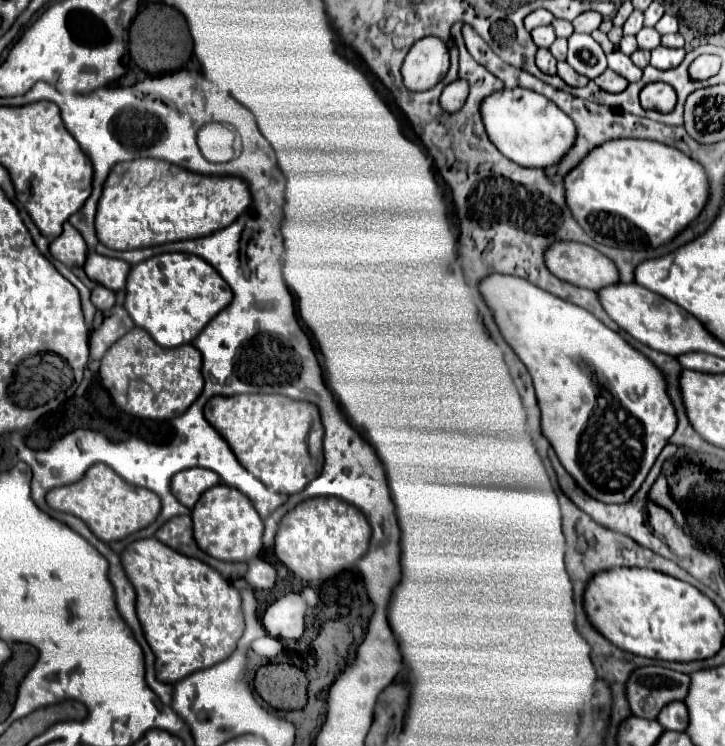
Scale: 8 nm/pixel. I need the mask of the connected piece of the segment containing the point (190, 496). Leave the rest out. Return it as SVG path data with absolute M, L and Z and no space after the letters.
M188 468L178 472L172 478L172 492L174 496L186 506L192 508L198 498L212 486L216 486L220 482L220 476L212 470L206 468Z

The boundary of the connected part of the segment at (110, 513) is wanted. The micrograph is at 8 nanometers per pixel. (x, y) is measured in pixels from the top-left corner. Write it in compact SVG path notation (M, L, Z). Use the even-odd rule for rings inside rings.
M94 464L76 484L50 490L46 500L52 508L82 518L102 542L116 542L146 528L156 520L162 508L160 498L152 490L128 484L106 464Z

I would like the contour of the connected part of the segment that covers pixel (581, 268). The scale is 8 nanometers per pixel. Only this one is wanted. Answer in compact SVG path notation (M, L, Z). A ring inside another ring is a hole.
M554 242L546 250L546 266L560 280L594 292L620 282L616 264L580 242Z

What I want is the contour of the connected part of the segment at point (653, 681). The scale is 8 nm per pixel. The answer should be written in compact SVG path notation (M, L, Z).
M644 666L628 680L628 702L634 716L656 720L660 710L676 700L684 700L690 690L690 676L662 666Z

